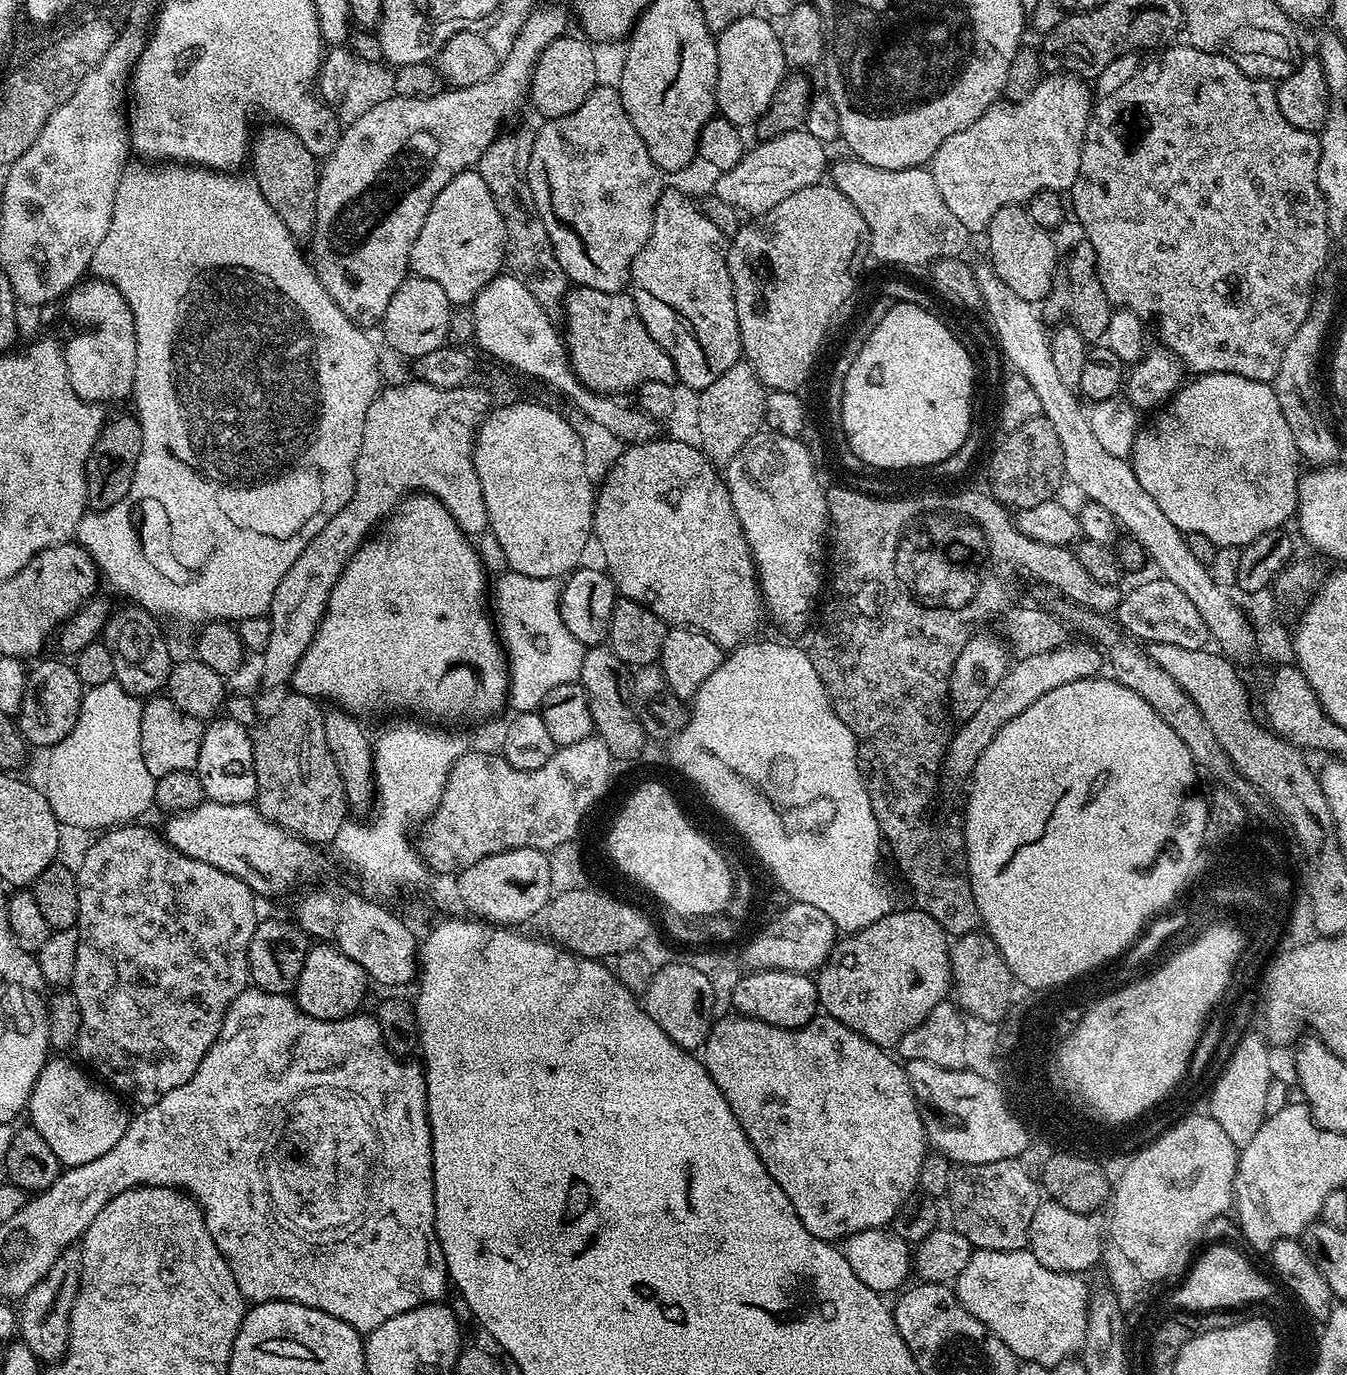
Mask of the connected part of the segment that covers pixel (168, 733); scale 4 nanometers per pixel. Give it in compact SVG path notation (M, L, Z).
M157 694L145 699L140 709L140 749L146 770L150 770L154 778L193 771L198 762L204 730L202 721L178 710L168 695Z

